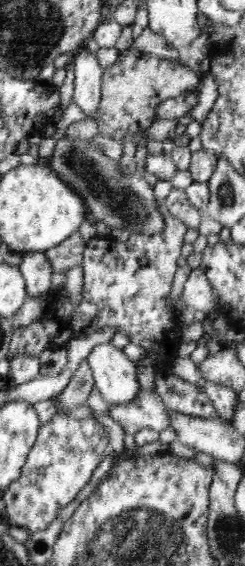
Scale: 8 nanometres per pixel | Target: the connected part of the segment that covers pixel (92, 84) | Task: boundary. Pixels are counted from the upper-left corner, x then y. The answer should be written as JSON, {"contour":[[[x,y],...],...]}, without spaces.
{"contour":[[[84,47],[77,50],[74,66],[75,86],[71,102],[75,102],[87,117],[95,114],[99,106],[104,70],[97,61],[97,54],[91,54]]]}

